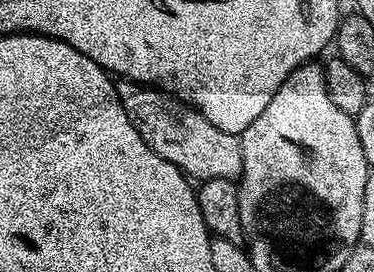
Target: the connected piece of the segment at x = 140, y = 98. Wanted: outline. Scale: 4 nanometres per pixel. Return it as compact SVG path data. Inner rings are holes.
M119 78L116 83L120 105L124 105L124 113L128 113L128 121L144 137L144 141L164 161L176 165L182 174L194 181L207 179L237 180L242 174L241 138L232 133L224 133L224 129L216 129L194 107L189 107L182 100L167 95L141 83L133 83L130 79Z

